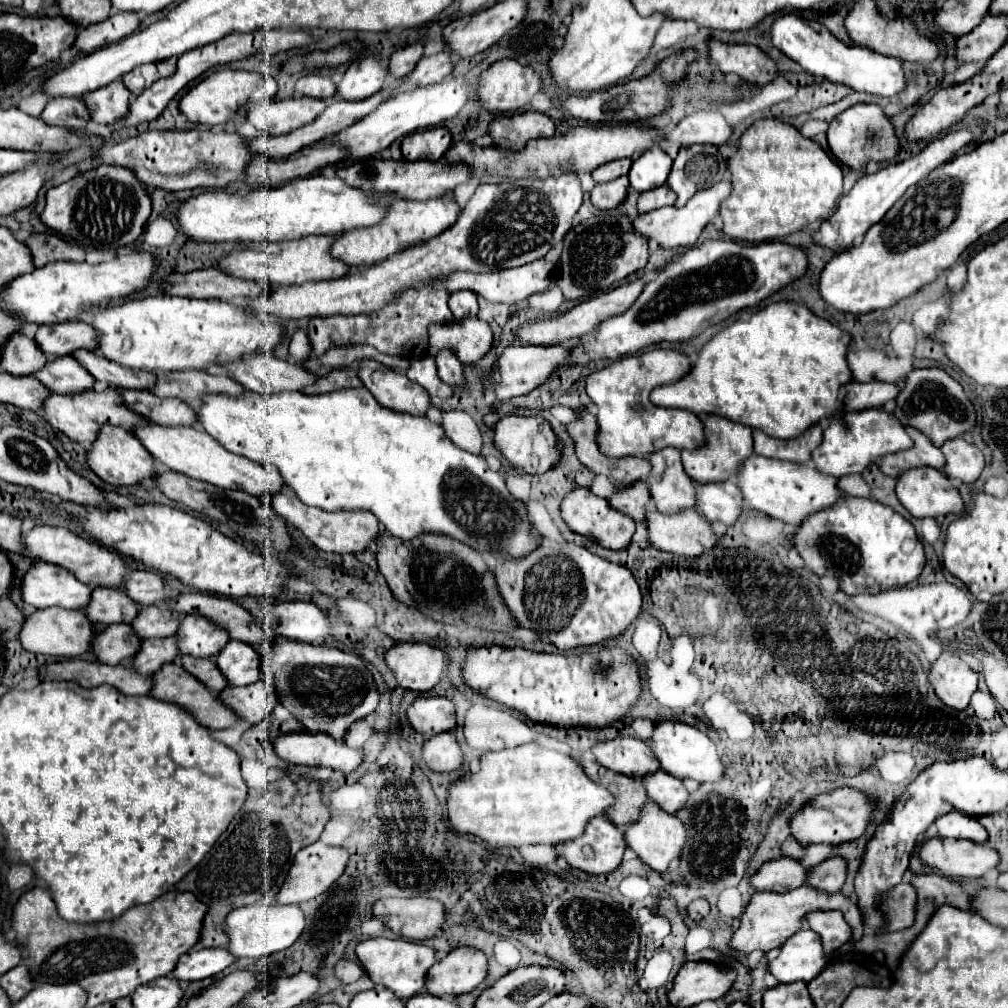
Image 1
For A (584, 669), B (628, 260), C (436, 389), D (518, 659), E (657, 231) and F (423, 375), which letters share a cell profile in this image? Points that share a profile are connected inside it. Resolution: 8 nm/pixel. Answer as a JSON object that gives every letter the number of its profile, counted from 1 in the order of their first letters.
{"A":1,"B":2,"C":3,"D":1,"E":4,"F":3}

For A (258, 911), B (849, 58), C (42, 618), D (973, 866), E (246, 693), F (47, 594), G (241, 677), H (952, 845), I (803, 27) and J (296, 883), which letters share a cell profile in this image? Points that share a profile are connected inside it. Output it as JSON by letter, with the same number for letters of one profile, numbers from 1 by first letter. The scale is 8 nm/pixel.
{"A":1,"B":2,"C":3,"D":4,"E":5,"F":6,"G":7,"H":4,"I":2,"J":8}

